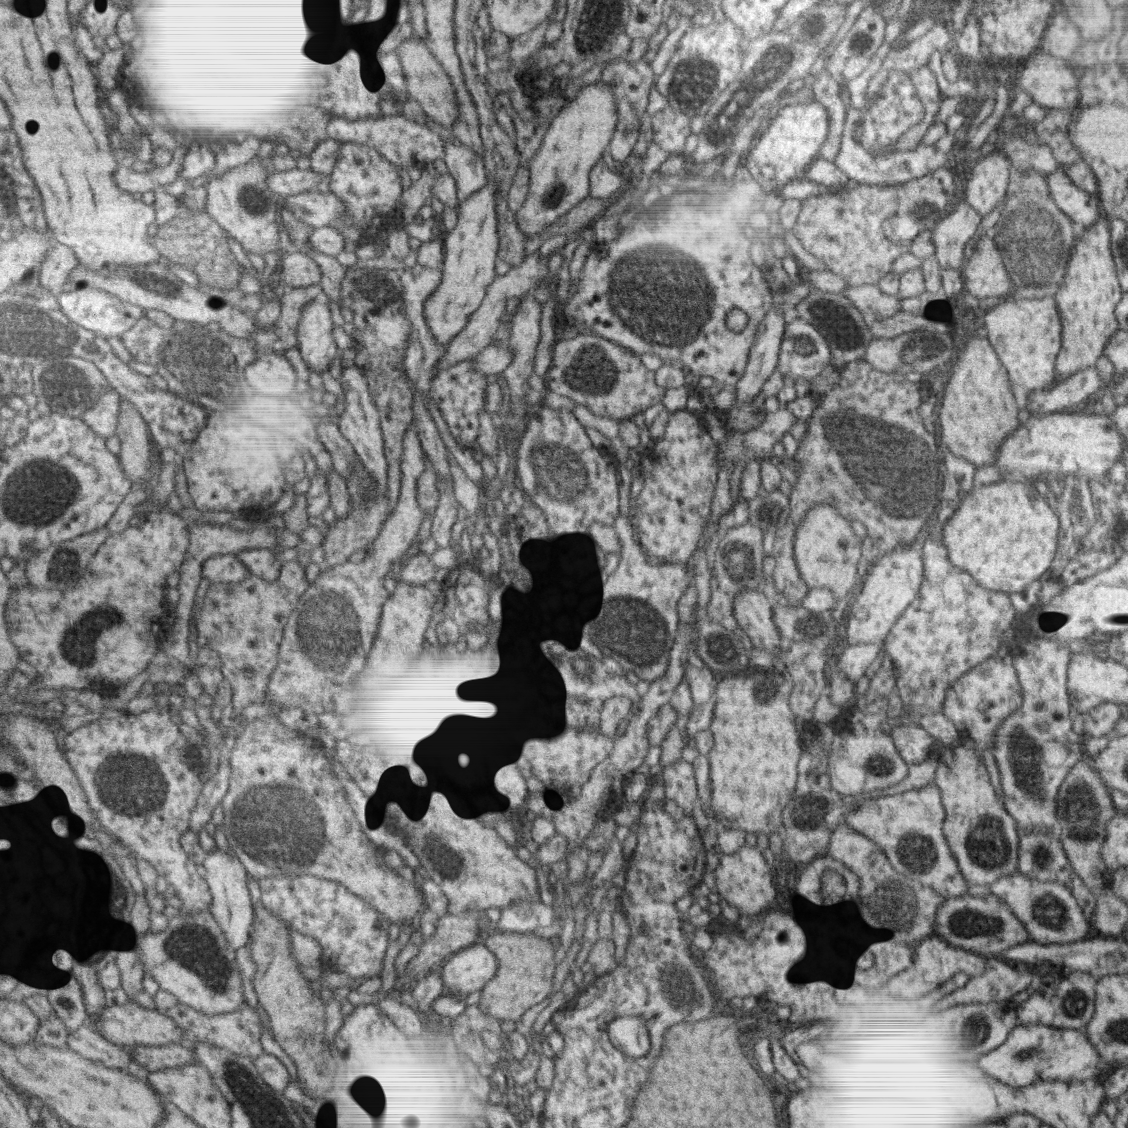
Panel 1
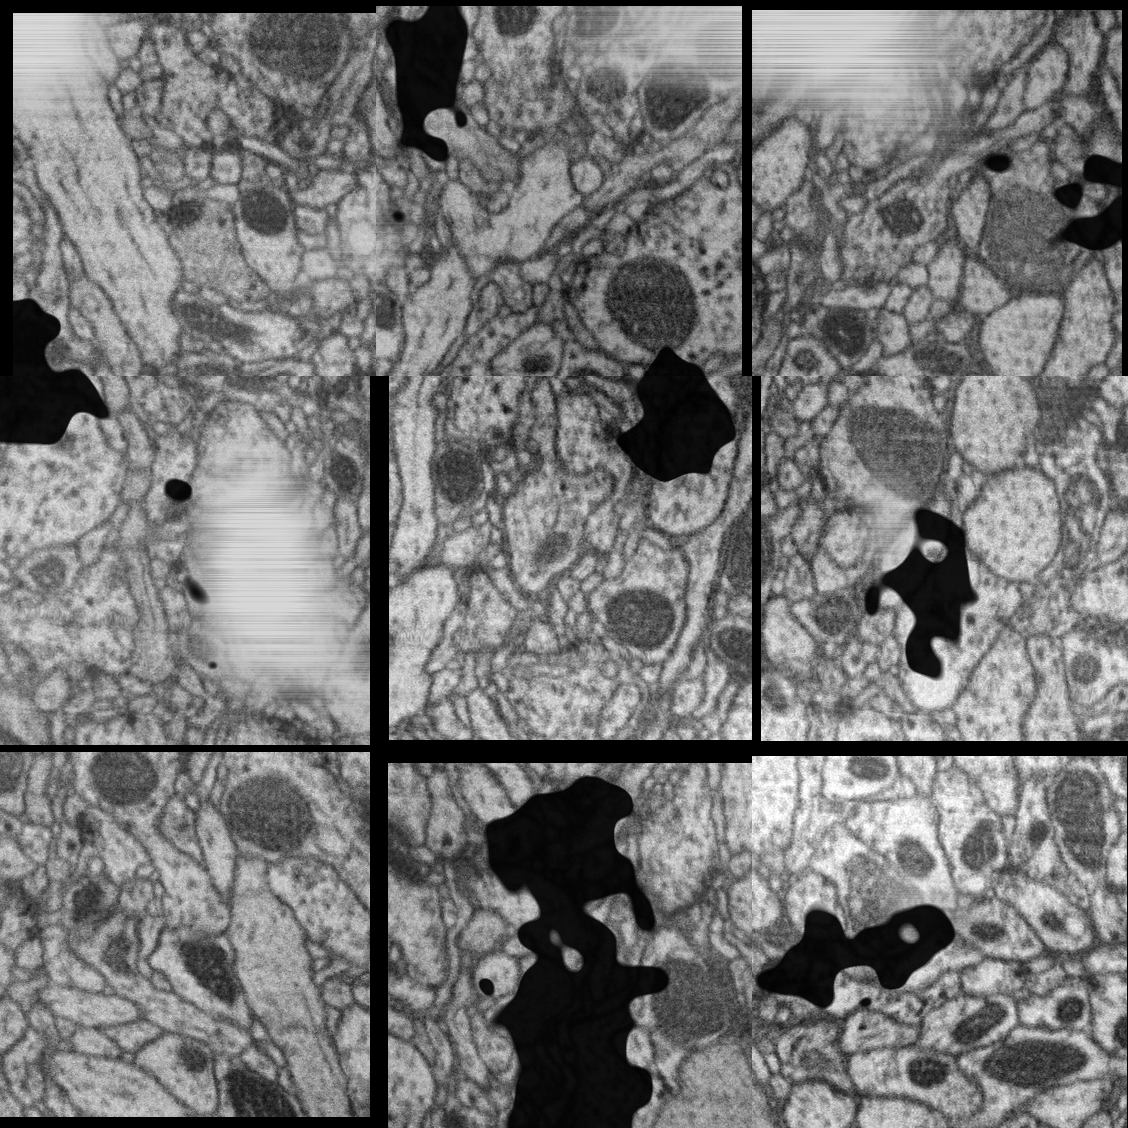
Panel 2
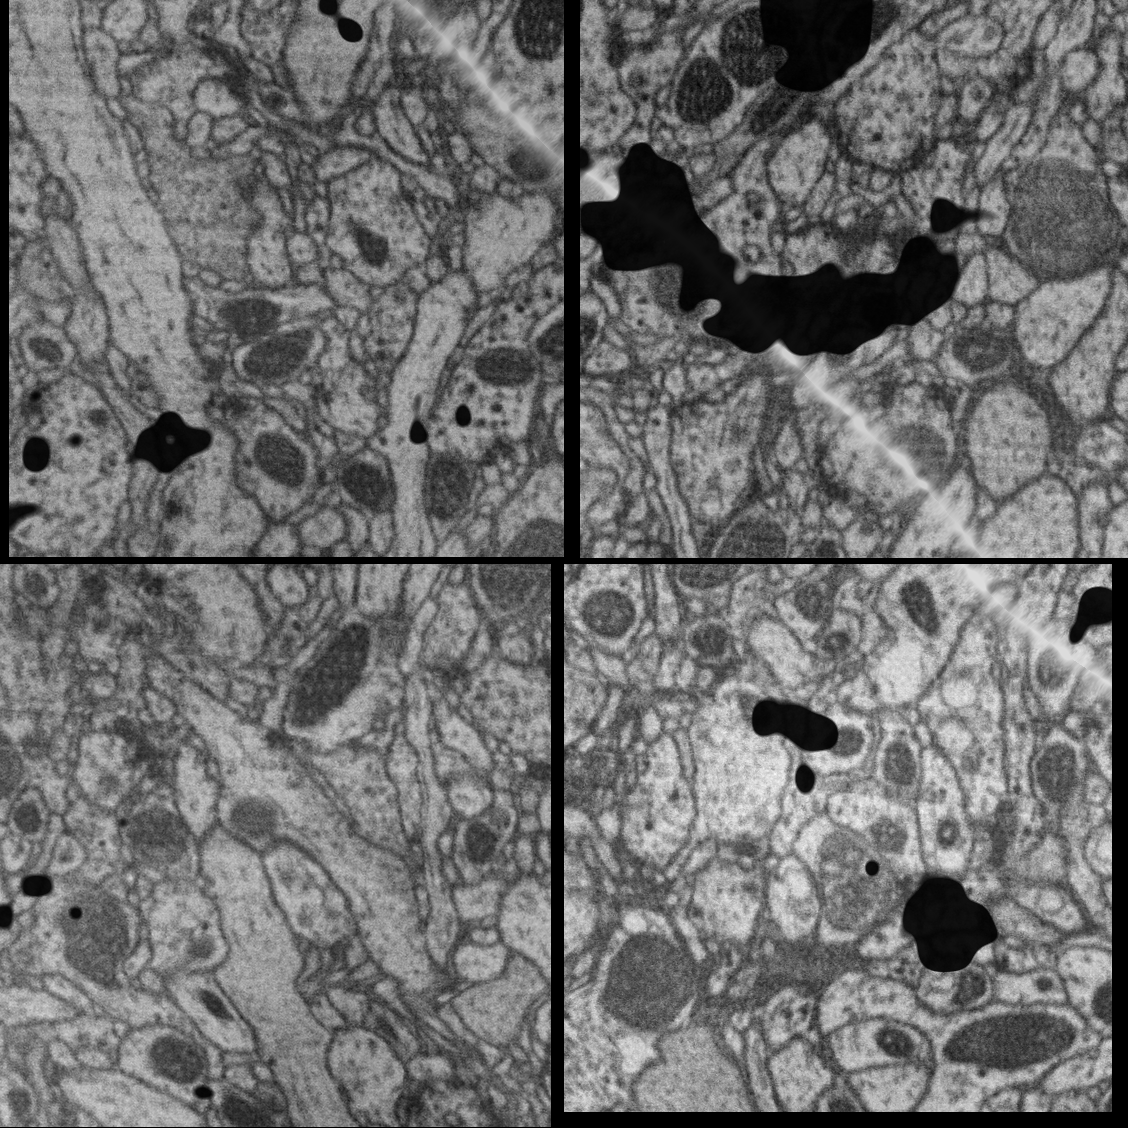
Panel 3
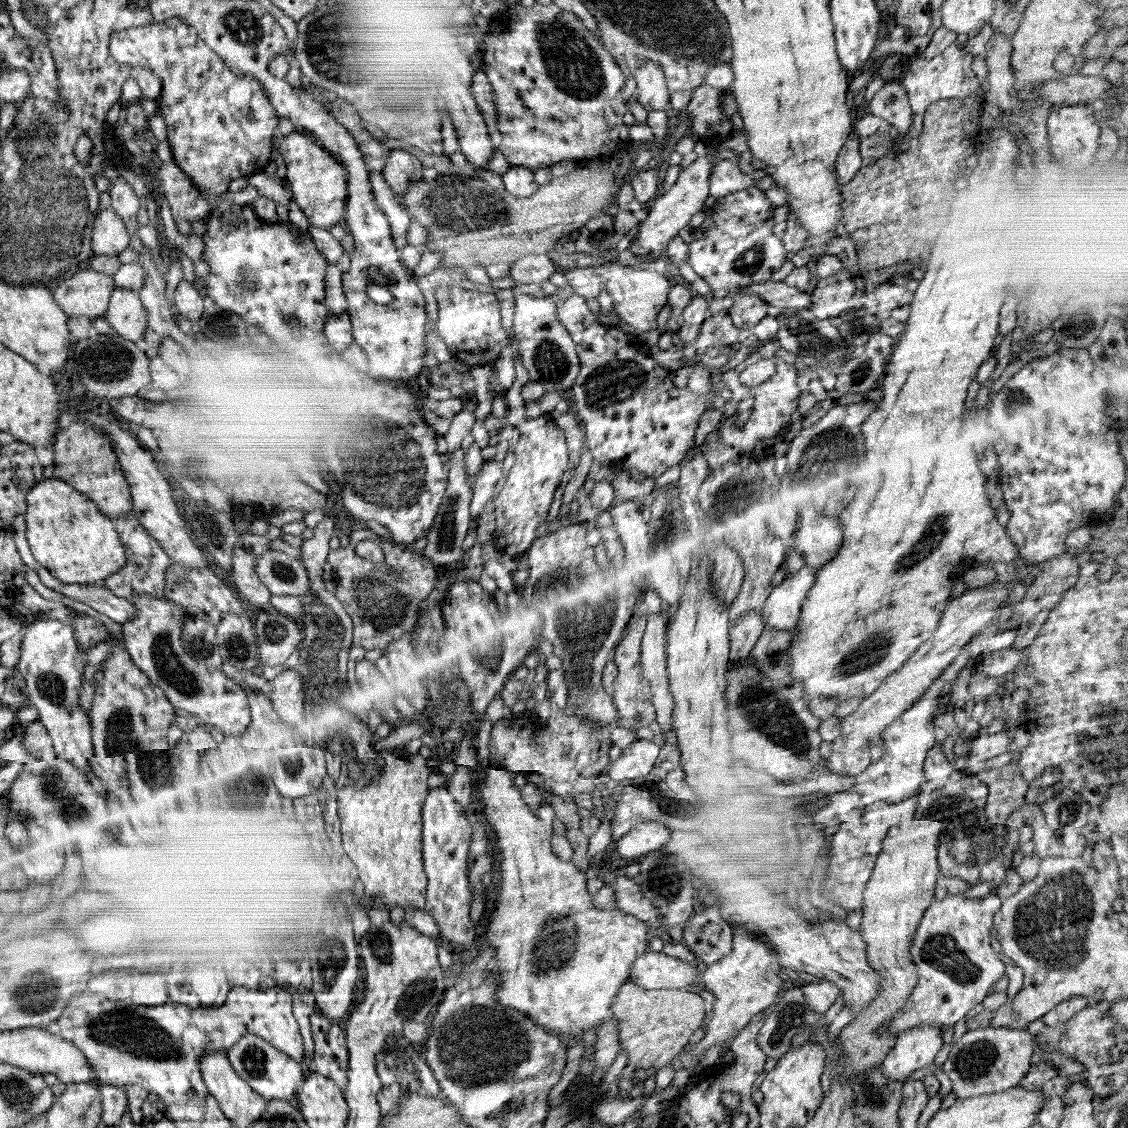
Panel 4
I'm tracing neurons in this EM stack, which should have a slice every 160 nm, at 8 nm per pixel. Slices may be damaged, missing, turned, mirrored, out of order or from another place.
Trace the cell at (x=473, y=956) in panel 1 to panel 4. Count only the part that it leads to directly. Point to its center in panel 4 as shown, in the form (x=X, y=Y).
(x=657, y=972)

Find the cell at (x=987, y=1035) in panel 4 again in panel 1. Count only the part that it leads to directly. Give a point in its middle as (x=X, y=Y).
(x=189, y=1088)

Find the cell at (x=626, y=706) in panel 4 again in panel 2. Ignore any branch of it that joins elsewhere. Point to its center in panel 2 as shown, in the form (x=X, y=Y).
(x=490, y=617)

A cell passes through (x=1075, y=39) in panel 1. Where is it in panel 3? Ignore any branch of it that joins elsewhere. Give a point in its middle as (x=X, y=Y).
(x=1079, y=68)

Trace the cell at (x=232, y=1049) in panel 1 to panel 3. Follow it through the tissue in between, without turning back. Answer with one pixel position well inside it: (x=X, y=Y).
(x=78, y=932)

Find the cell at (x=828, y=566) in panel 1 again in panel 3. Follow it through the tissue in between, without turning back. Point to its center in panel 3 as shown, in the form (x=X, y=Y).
(x=858, y=541)

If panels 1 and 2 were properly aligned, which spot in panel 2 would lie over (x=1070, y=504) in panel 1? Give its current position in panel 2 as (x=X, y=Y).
(x=1079, y=492)

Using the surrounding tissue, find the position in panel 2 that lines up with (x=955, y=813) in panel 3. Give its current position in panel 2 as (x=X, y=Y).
(x=975, y=838)

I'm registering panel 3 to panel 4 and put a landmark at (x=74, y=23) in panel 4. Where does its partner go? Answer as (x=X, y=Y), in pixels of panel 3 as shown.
(x=1026, y=13)

